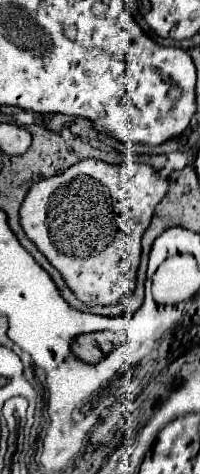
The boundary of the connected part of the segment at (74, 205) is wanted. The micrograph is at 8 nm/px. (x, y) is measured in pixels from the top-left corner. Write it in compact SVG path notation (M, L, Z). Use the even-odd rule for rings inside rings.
M83 159L81 163L75 163L73 167L63 171L59 175L59 179L49 179L49 187L31 187L29 189L29 193L21 205L21 227L23 227L25 235L37 245L37 249L49 259L49 263L63 275L67 287L75 293L75 297L81 303L85 303L85 305L117 305L119 299L135 287L135 273L137 273L139 257L141 257L141 237L153 219L157 203L165 197L165 191L169 191L169 179L151 165L141 165L141 163L111 165L111 163L101 163L97 159Z

